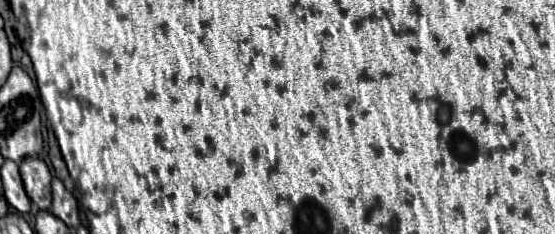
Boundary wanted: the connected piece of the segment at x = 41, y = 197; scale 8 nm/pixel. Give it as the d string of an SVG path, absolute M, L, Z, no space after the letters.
M24 157L20 163L20 175L26 187L30 201L38 209L50 209L52 191L50 191L50 169L40 157Z

